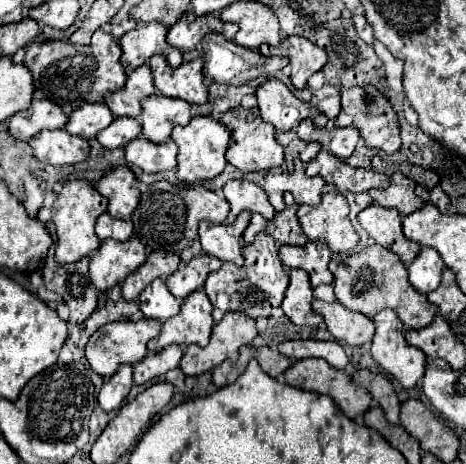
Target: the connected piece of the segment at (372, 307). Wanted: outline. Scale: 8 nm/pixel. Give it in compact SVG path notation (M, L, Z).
M373 244L367 246L365 250L351 254L349 258L345 258L337 270L335 270L335 296L337 300L353 310L353 312L361 312L365 316L375 316L377 312L391 308L397 312L399 320L407 326L407 328L425 328L437 314L437 306L431 304L427 300L425 294L417 292L409 280L407 280L407 268L401 262L401 258L397 258L393 252L389 252L387 248Z

